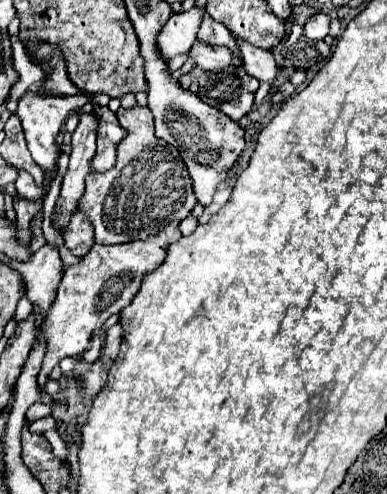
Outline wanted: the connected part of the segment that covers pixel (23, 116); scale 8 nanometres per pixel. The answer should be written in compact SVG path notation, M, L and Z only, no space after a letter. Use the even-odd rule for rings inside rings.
M26 92L20 102L18 102L18 116L22 120L22 128L24 128L24 138L28 144L28 150L34 158L34 162L42 168L44 176L54 180L58 174L58 144L56 144L56 136L60 132L60 126L64 124L64 120L68 118L68 114L72 110L78 110L82 106L86 106L90 102L88 96L68 96L66 100L50 100L48 96L38 96L34 92Z

